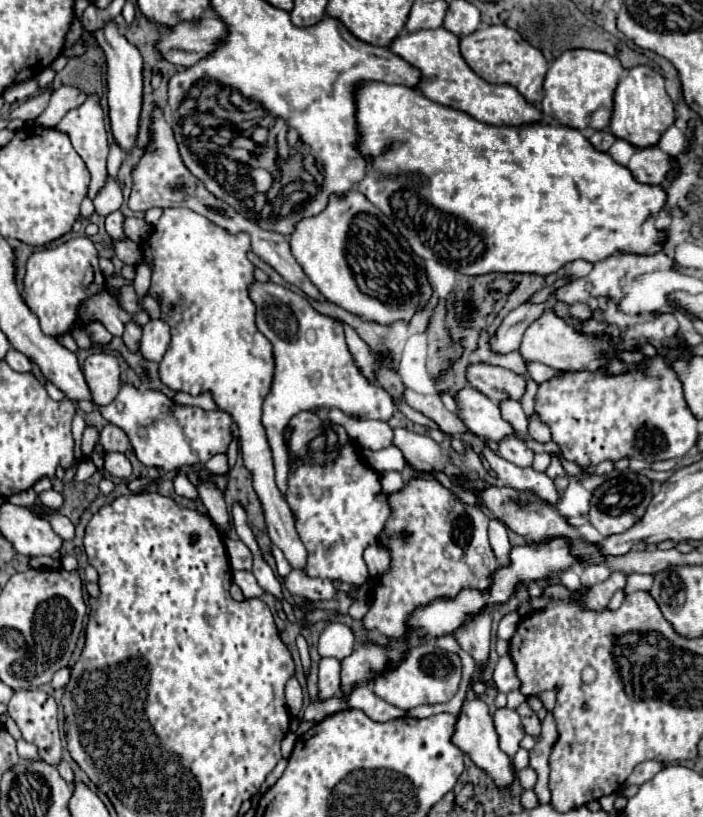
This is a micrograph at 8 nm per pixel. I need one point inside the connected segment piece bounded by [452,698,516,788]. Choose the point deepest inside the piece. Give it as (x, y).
(475, 733)

